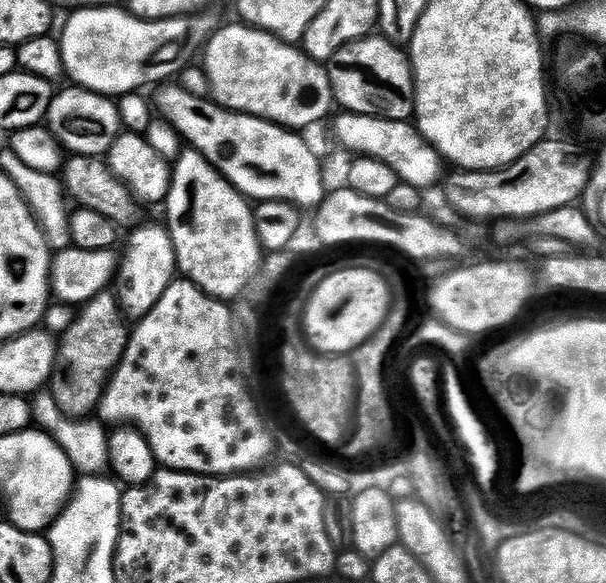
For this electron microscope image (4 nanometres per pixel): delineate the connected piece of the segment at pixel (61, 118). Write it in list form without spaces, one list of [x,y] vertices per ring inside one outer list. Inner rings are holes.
[[[68,87],[62,91],[54,92],[53,102],[49,104],[47,114],[47,128],[57,138],[62,150],[78,157],[99,157],[104,158],[110,147],[117,142],[117,138],[123,132],[121,123],[121,111],[118,102],[112,97],[105,97],[102,93],[93,93],[90,89],[80,87]]]

